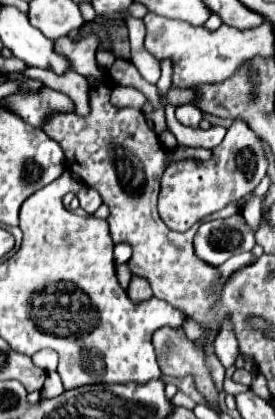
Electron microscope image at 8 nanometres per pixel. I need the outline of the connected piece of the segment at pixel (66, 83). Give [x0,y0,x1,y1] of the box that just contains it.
[24,68,90,116]

